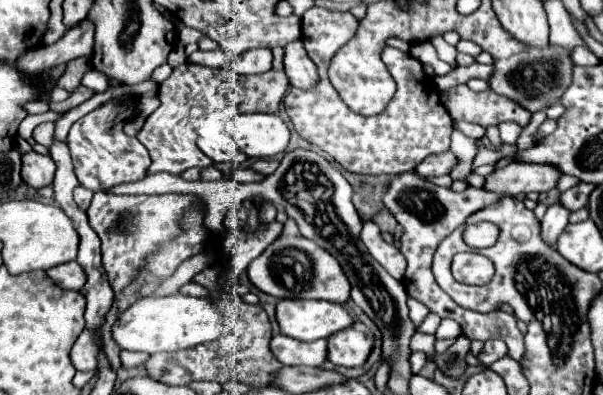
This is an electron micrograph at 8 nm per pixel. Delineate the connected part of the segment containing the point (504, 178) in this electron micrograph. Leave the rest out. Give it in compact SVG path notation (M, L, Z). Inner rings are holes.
M508 163L486 177L484 189L500 195L520 195L530 191L550 191L556 187L560 173L554 167L534 165L534 163Z

